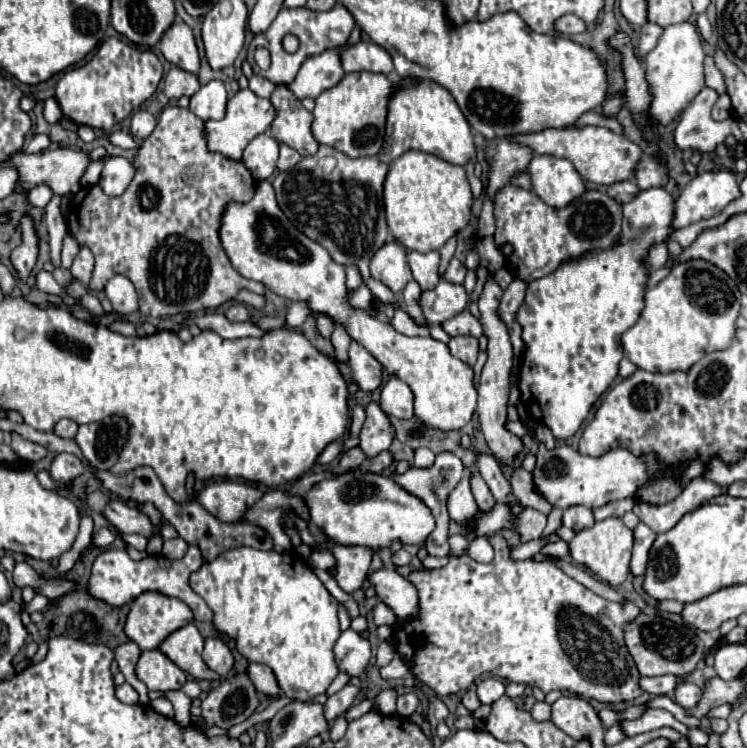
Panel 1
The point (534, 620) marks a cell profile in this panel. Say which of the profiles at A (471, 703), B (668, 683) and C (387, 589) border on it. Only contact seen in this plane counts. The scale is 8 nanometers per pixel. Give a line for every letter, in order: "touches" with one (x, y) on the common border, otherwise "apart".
A: touches (467, 688)
B: touches (639, 686)
C: touches (416, 601)

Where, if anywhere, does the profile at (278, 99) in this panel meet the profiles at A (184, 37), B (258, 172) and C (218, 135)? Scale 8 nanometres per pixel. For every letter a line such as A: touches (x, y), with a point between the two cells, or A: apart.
A: apart
B: touches (274, 137)
C: touches (275, 111)

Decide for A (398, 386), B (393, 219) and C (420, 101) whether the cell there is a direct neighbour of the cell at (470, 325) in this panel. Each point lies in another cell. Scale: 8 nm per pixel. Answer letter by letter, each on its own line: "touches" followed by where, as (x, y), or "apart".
A: apart
B: apart
C: apart

